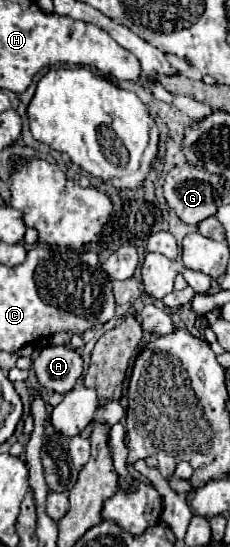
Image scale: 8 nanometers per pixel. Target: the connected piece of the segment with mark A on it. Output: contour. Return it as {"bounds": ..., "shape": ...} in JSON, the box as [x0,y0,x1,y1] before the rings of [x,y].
{"bounds":[34,346,82,394],"shape":[[[44,346],[34,360],[42,388],[66,394],[82,376],[82,356],[70,346]]]}

